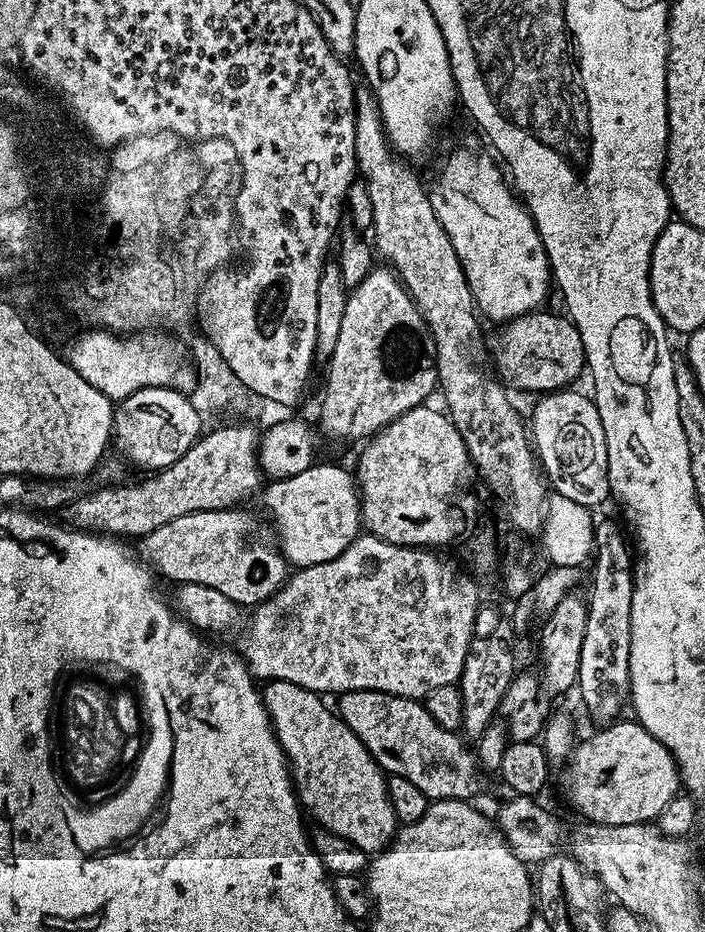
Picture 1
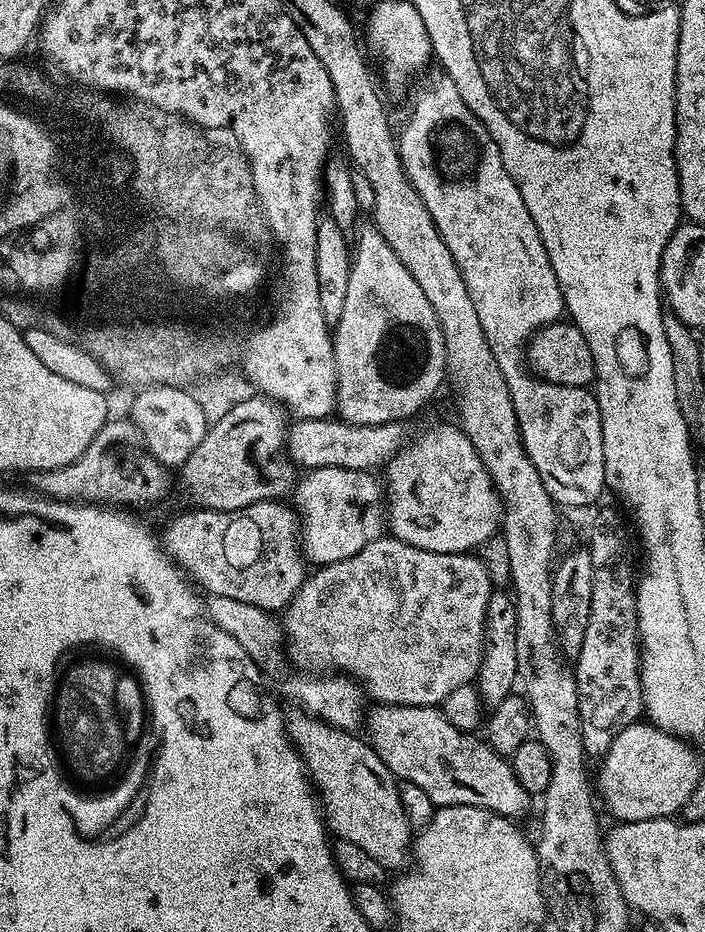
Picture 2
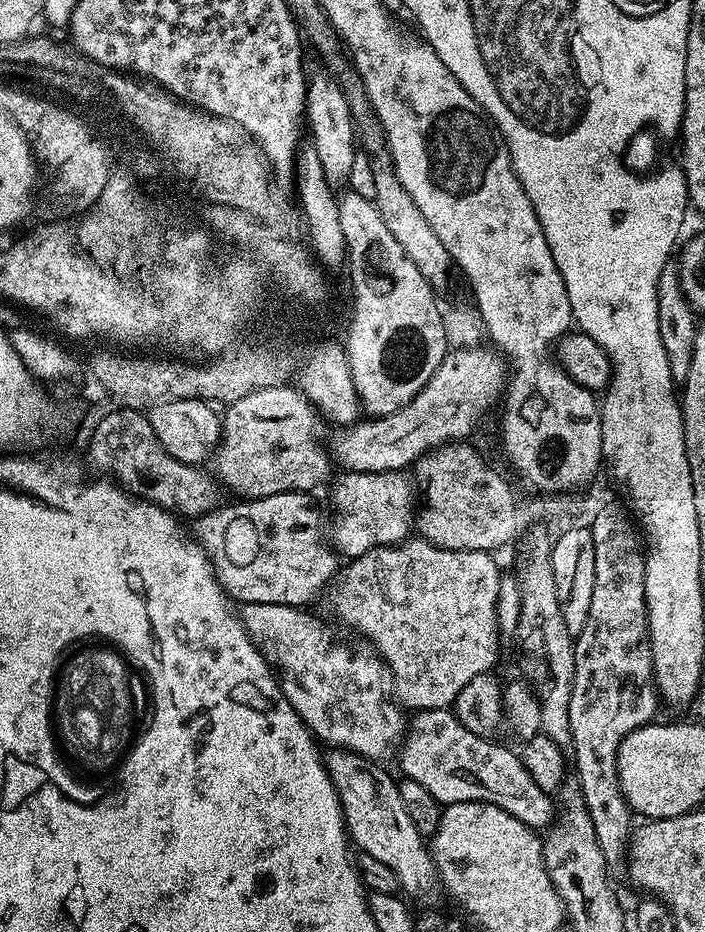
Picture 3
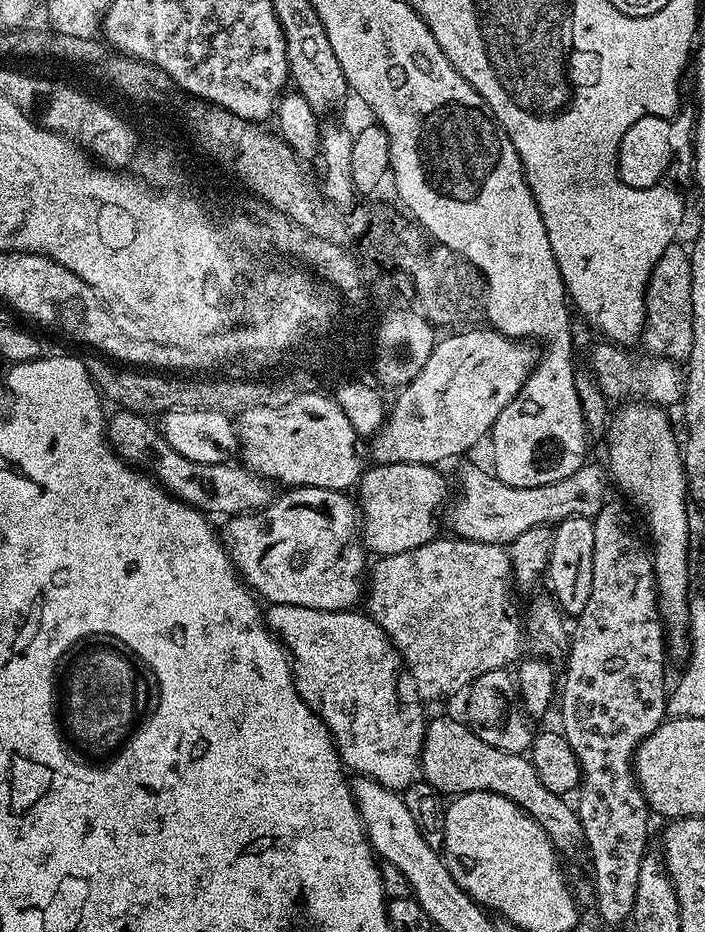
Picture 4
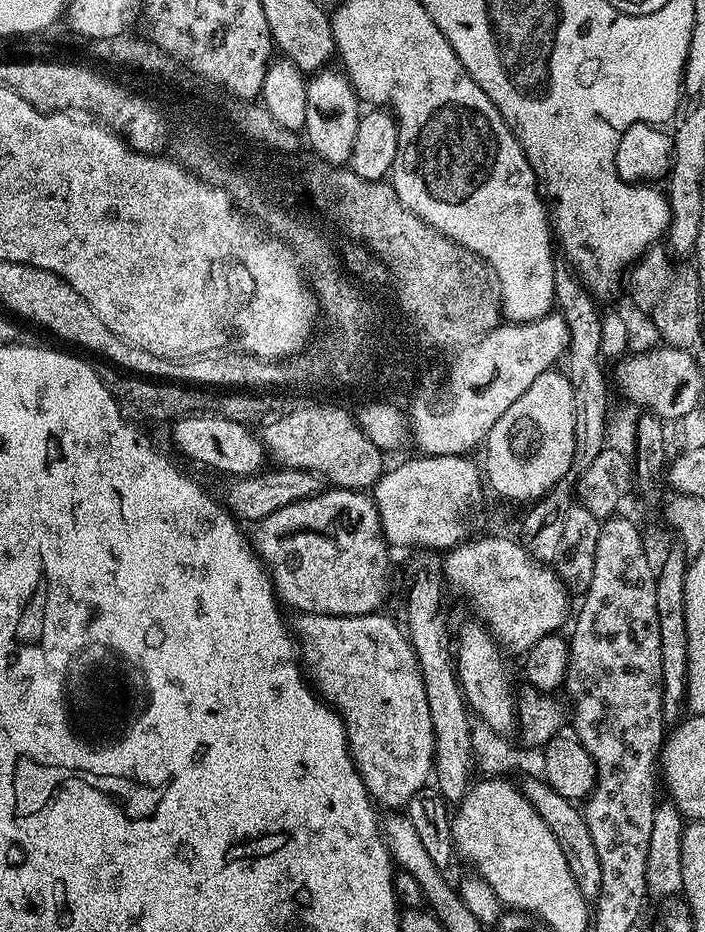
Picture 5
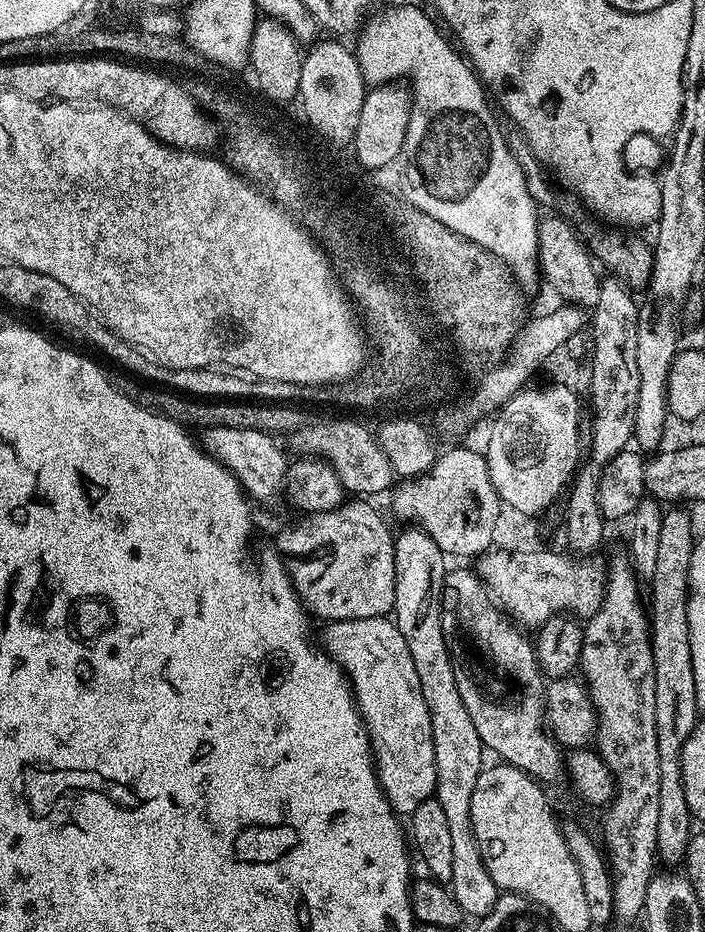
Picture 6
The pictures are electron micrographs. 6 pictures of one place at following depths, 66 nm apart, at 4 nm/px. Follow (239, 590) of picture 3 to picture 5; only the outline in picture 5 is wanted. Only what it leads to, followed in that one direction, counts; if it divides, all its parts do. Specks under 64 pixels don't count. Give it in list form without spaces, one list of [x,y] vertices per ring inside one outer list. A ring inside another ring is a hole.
[[[332,486],[327,490],[290,502],[290,506],[282,506],[274,510],[274,514],[262,518],[250,532],[250,543],[260,557],[260,563],[268,569],[277,597],[285,605],[297,608],[297,613],[361,616],[383,609],[388,596],[390,545],[384,538],[375,499],[367,491],[355,488]]]

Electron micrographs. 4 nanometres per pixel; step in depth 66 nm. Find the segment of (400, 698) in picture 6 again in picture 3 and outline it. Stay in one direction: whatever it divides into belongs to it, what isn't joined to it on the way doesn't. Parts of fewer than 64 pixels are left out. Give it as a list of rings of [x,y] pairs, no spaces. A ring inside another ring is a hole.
[[[240,604],[238,608],[238,615],[244,628],[248,632],[248,636],[254,642],[254,646],[263,654],[264,659],[272,665],[273,669],[278,673],[280,681],[280,689],[286,698],[286,702],[290,702],[290,706],[294,706],[294,710],[302,718],[304,725],[312,731],[313,737],[317,741],[332,744],[333,749],[352,752],[356,756],[361,756],[373,762],[386,762],[397,755],[398,745],[401,743],[402,737],[406,731],[406,720],[400,717],[401,709],[395,703],[388,704],[388,700],[384,697],[384,684],[386,688],[386,665],[380,659],[375,648],[371,644],[365,642],[360,638],[351,638],[352,640],[344,641],[336,637],[336,632],[328,624],[323,624],[322,621],[316,617],[311,616],[308,610],[303,607],[295,608],[294,606],[286,606],[285,604]]]

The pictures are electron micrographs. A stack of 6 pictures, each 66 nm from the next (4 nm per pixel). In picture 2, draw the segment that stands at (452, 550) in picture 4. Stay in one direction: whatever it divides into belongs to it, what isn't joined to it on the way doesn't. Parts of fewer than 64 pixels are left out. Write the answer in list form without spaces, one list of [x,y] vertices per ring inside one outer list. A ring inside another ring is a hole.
[[[385,534],[358,554],[315,571],[282,612],[286,654],[297,669],[351,676],[377,704],[427,708],[443,705],[446,694],[477,679],[483,660],[487,600],[494,583],[476,554],[438,554]]]

